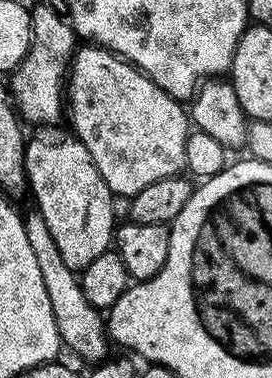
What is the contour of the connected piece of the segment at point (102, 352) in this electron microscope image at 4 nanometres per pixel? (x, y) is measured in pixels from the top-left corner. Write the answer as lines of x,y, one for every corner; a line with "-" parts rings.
30,210
29,213
24,213
23,219
27,242
31,242
31,250
43,273
47,298
51,298
51,311
55,314
55,326
59,330
62,345
66,349
70,348
81,360
104,361
110,355
109,348
111,349
106,317
95,306
91,306
91,302
87,302
87,294
83,294
78,273
67,266
67,262
63,262
63,254
59,254
59,246
55,246
55,238
51,238
51,230
47,230
47,222
43,222
43,214

